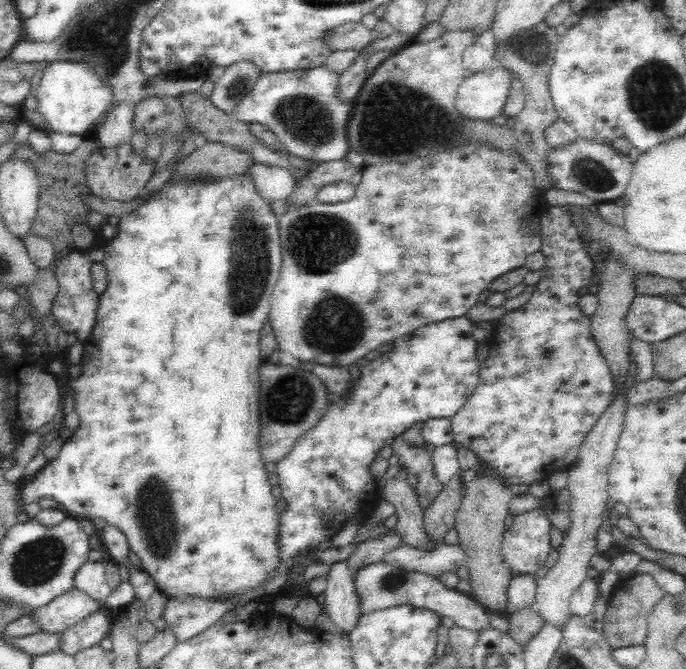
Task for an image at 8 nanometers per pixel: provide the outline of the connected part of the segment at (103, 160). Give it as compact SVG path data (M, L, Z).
M129 144L118 146L116 150L109 148L98 148L90 160L86 162L86 184L90 192L96 197L104 201L122 201L130 202L138 195L142 194L142 190L148 179L151 177L153 165L143 165L141 155L134 155L130 152Z

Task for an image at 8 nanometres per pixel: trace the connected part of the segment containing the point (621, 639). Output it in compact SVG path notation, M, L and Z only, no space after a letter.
M641 572L617 583L603 622L605 641L613 648L642 646L648 636L648 616L665 594L652 574Z

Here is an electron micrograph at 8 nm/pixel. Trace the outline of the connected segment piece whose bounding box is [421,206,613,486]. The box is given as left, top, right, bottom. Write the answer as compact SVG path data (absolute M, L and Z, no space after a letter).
M548 206L541 214L541 251L546 258L546 267L540 272L541 280L537 284L537 289L534 290L532 298L514 311L508 311L498 323L498 334L494 339L494 346L490 349L489 355L483 363L479 364L479 381L473 393L468 397L464 406L457 410L456 414L451 417L432 417L426 419L421 429L421 434L425 442L430 442L436 447L451 444L454 438L462 446L470 448L479 460L482 460L490 470L493 470L500 479L504 480L507 486L517 485L533 485L546 481L554 472L566 470L578 456L580 445L584 442L586 435L592 430L600 415L604 412L606 406L610 402L613 395L613 378L610 376L609 368L604 360L601 349L595 342L591 332L591 317L586 316L578 308L578 297L582 291L592 285L592 274L594 272L594 263L590 261L586 249L583 247L583 242L578 237L576 227L570 222L568 209L556 206Z

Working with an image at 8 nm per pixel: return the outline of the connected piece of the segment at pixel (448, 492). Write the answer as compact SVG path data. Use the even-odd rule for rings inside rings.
M457 476L423 508L423 527L429 542L444 543L448 530L455 528L455 516L461 505L460 479Z

